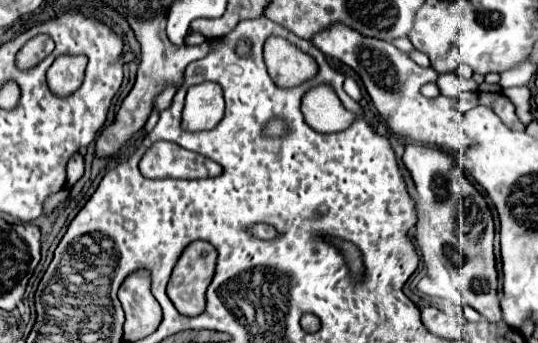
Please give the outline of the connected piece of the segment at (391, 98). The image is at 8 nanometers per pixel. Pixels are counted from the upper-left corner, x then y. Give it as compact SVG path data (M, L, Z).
M333 24L333 28L319 32L311 42L323 54L345 62L361 76L363 86L367 88L375 108L395 134L405 136L407 140L417 144L435 146L439 150L463 152L471 144L471 140L461 132L459 122L467 110L479 106L481 92L463 92L459 98L449 96L425 98L419 90L423 84L437 80L439 74L433 68L421 68L391 42L361 36L359 32L345 28L343 24Z

